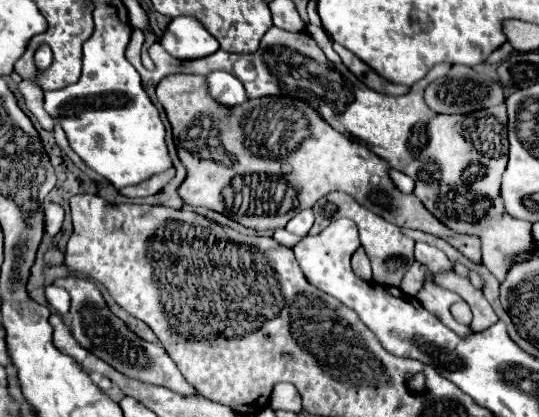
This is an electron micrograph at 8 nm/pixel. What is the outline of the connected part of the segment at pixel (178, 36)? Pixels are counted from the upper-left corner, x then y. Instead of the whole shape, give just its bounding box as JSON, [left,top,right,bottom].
[160,16,220,60]

